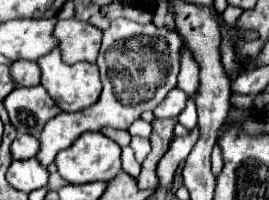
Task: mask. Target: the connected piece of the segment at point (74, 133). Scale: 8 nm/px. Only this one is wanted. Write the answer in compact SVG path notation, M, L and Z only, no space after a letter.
M116 19L106 31L104 31L104 39L102 39L102 47L100 47L100 55L98 55L98 69L100 69L100 79L104 81L104 89L100 99L76 113L60 113L58 117L50 119L46 123L46 129L42 131L40 137L40 151L36 155L38 163L42 167L48 167L56 153L60 149L70 147L82 133L86 131L102 131L104 127L114 127L114 129L128 129L136 119L140 119L140 115L144 111L152 111L156 109L164 97L168 95L170 89L176 87L176 77L180 71L180 57L182 57L182 39L176 31L166 29L166 27L158 27L158 25L140 25L136 21L130 19Z

